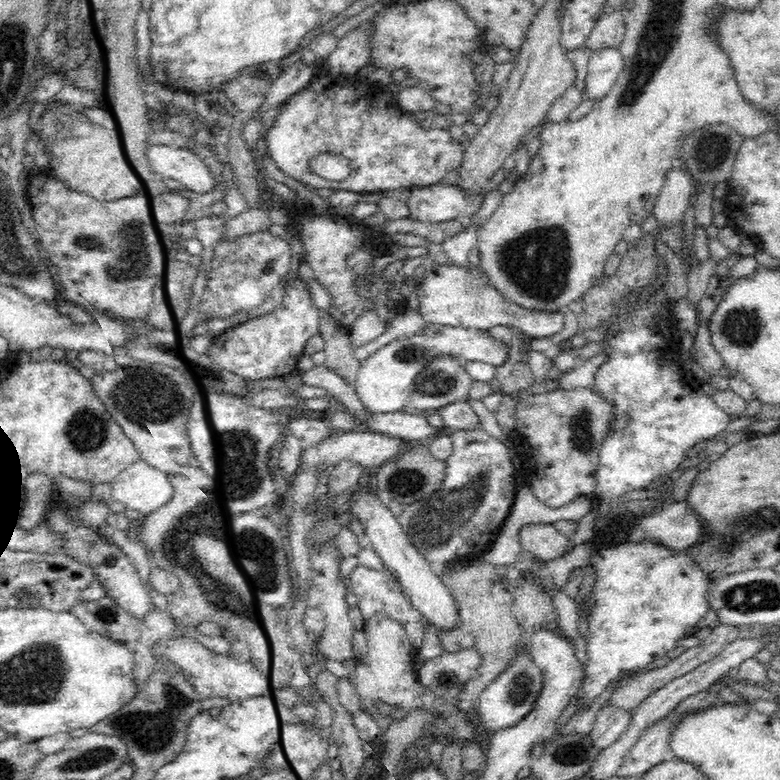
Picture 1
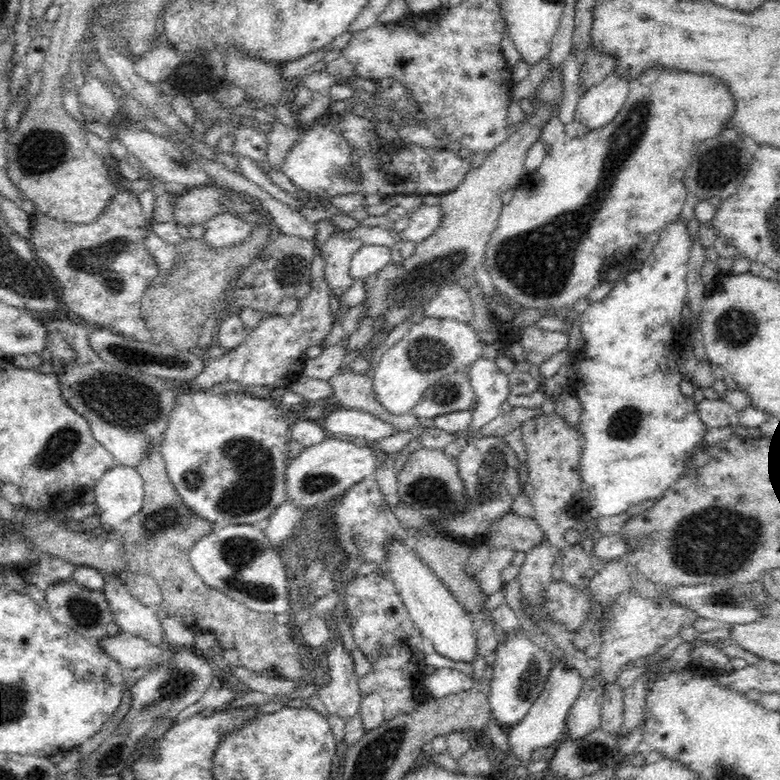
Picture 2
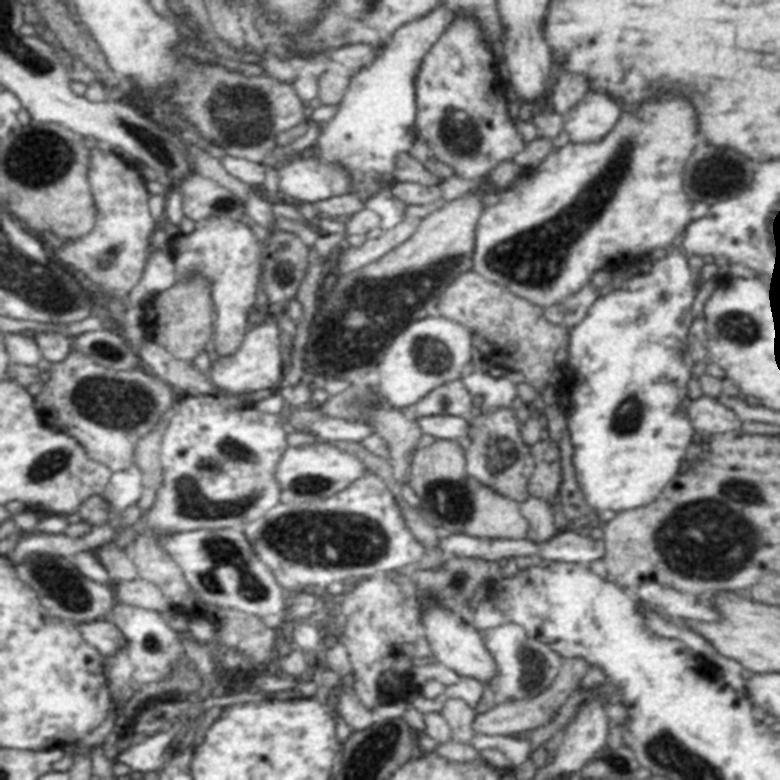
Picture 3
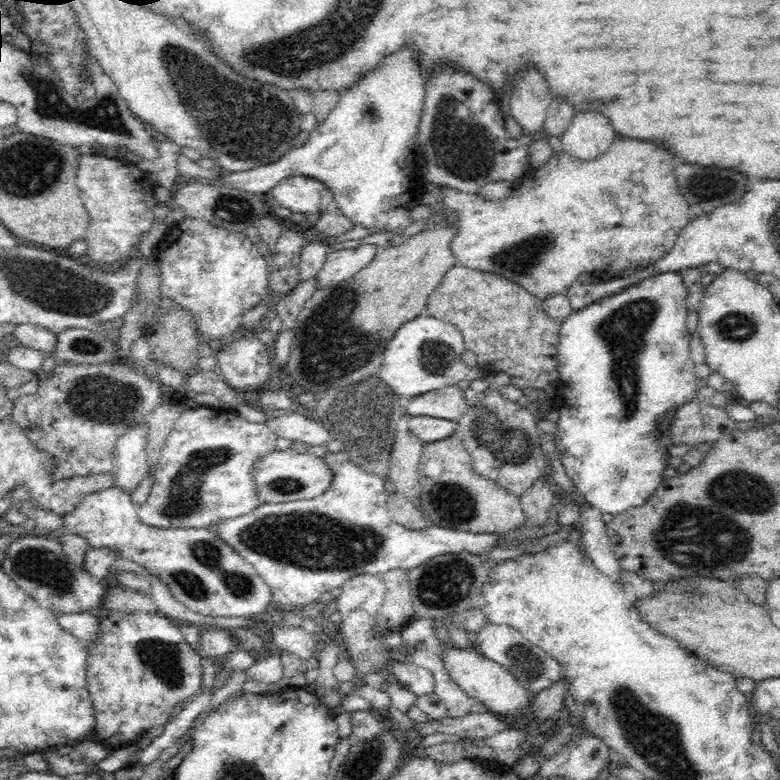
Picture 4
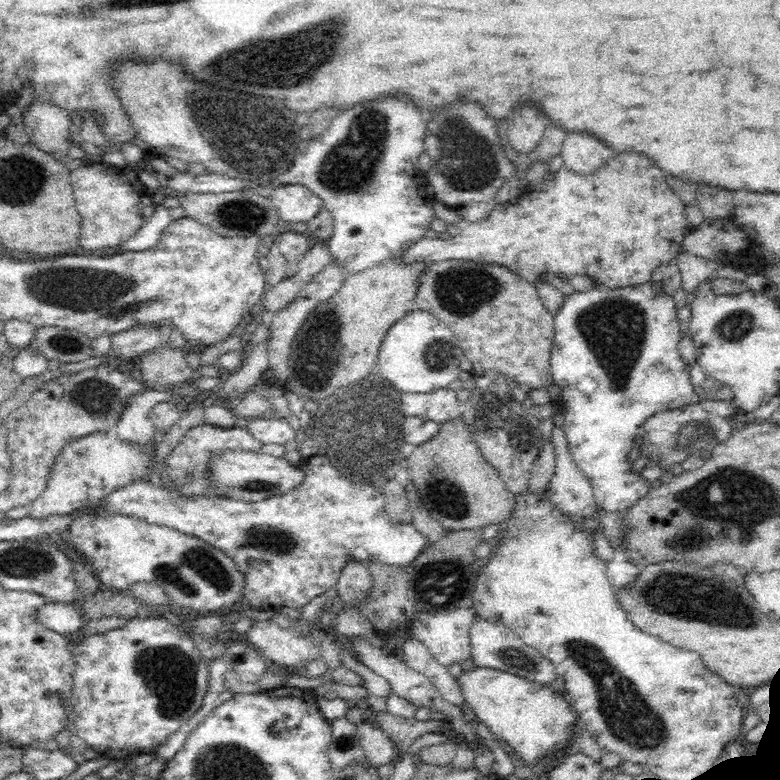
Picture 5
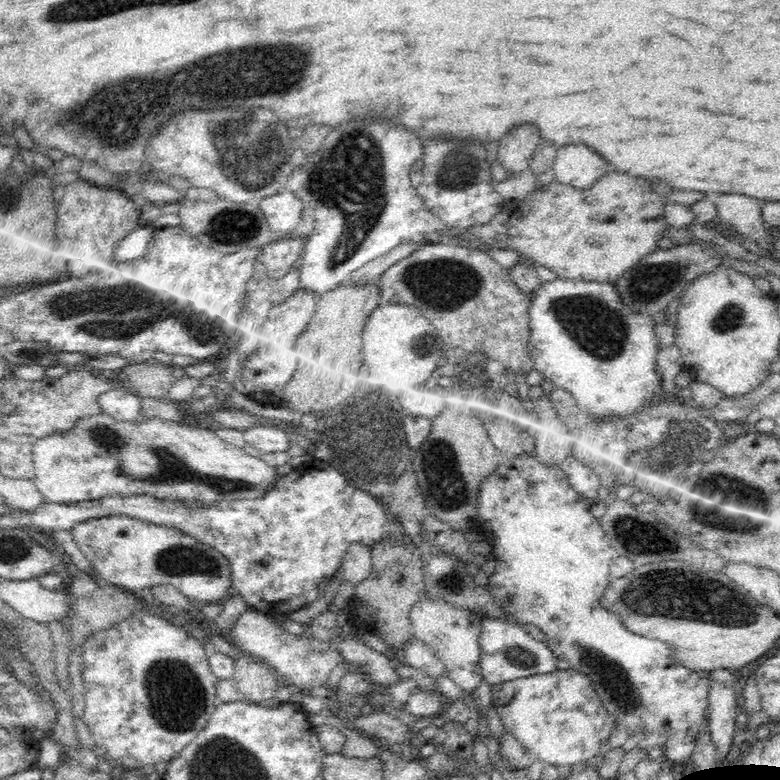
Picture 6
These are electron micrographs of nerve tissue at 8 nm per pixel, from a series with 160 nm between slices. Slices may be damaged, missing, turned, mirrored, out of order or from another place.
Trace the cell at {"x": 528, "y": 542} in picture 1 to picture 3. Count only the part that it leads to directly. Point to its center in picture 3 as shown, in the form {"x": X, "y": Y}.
{"x": 447, "y": 491}

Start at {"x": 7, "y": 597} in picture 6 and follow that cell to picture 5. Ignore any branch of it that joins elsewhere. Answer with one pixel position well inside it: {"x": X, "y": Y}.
{"x": 66, "y": 619}

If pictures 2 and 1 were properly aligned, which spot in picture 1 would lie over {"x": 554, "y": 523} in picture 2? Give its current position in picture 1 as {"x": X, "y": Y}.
{"x": 554, "y": 517}

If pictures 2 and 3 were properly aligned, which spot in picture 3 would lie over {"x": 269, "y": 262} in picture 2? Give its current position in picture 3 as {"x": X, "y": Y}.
{"x": 265, "y": 262}

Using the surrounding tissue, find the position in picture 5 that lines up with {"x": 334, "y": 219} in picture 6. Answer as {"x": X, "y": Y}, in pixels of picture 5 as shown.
{"x": 346, "y": 219}

